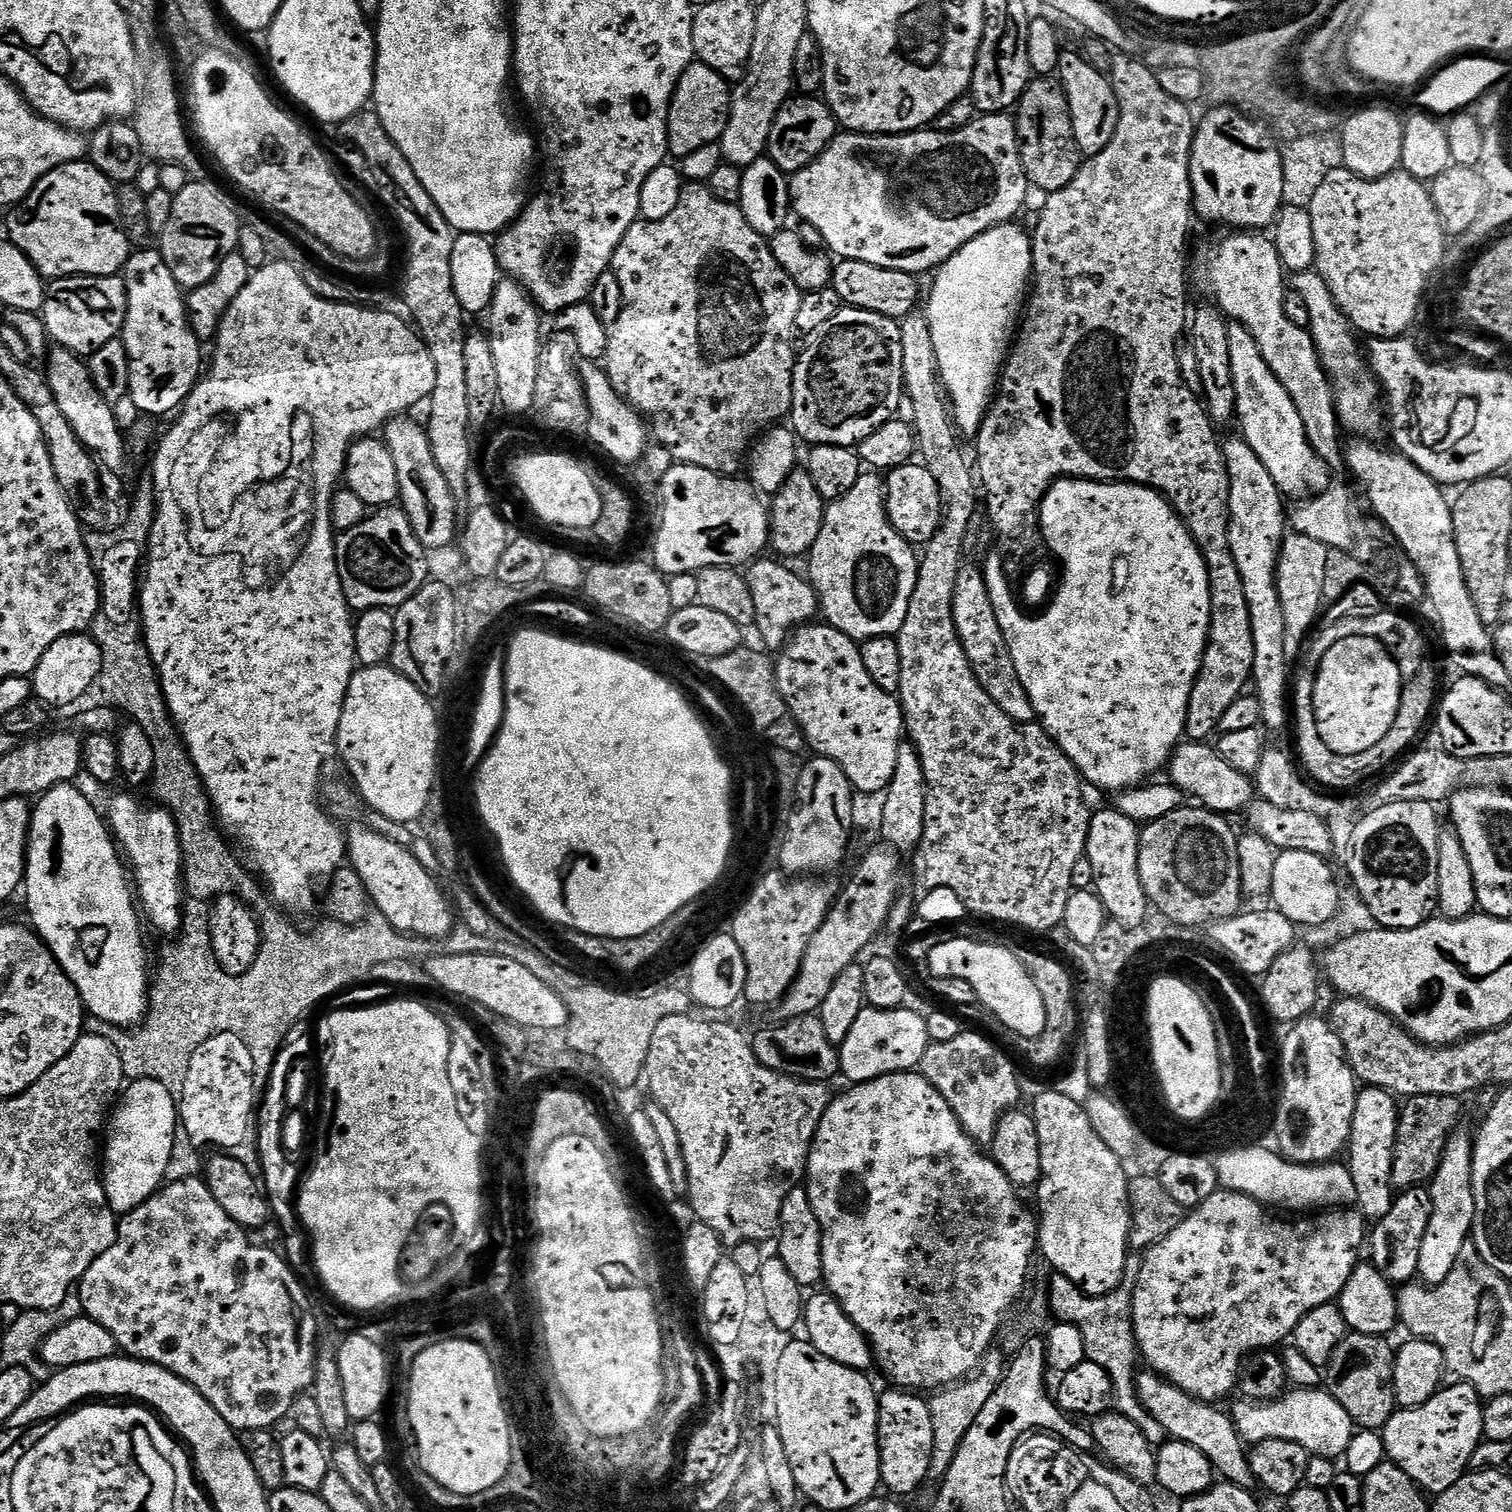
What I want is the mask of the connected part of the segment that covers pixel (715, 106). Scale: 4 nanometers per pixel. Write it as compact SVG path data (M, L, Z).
M694 62L682 74L672 95L668 111L668 151L674 157L683 158L702 150L702 146L717 143L728 125L732 105L732 88L710 66Z

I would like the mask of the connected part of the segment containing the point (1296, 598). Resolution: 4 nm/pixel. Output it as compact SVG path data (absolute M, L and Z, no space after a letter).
M1297 534L1285 535L1284 544L1280 548L1280 558L1276 567L1276 585L1282 602L1282 612L1286 614L1286 654L1289 658L1301 655L1313 631L1312 623L1315 622L1320 608L1325 607L1324 587L1329 551L1329 547L1322 542Z

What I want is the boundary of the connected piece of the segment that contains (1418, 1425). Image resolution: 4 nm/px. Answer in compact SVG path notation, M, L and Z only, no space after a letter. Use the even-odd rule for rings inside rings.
M1459 1382L1441 1387L1422 1406L1400 1408L1384 1423L1382 1437L1387 1459L1406 1470L1425 1493L1450 1490L1469 1471L1474 1450L1482 1443L1483 1413L1482 1397L1475 1388Z

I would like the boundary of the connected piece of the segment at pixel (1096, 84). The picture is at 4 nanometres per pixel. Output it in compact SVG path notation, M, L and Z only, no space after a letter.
M1068 51L1061 55L1058 79L1068 99L1074 138L1081 153L1085 157L1097 156L1099 152L1106 150L1106 146L1110 146L1110 138L1114 138L1114 130L1118 130L1120 107L1111 79L1105 73L1103 76L1090 61L1083 60L1078 53Z

